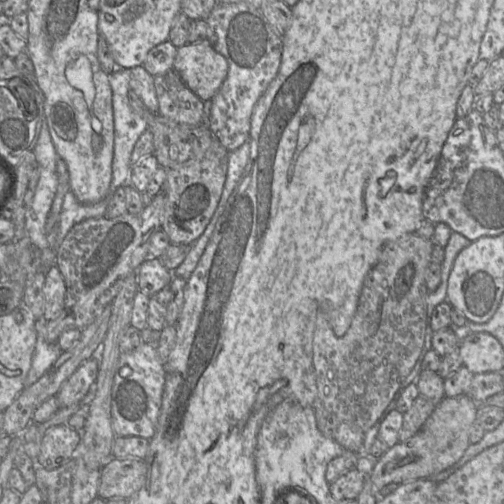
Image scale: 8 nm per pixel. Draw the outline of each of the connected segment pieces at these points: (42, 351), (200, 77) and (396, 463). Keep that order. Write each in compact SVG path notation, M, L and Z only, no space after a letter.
M43 316L36 319L35 328L37 331L37 341L31 367L24 382L25 388L31 386L47 372L62 354L62 350L57 342L48 343L45 340L46 322L47 320L45 320Z
M187 43L177 48L173 65L187 87L203 102L211 101L228 74L228 62L209 43Z
M470 395L444 397L425 421L422 428L409 440L398 442L376 461L371 474L367 476L378 493L390 483L428 479L451 466L463 456L470 445L470 428L477 419L478 403Z

